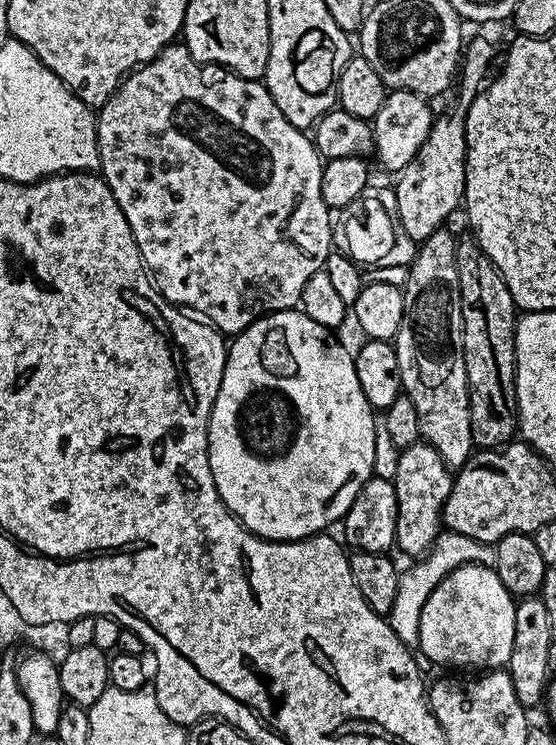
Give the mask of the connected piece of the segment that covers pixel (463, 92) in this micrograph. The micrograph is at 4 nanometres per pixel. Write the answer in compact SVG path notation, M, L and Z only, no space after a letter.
M471 40L467 41L463 49L462 63L458 69L461 108L444 112L441 116L439 113L433 119L426 142L422 142L418 154L414 154L414 158L410 158L407 166L398 173L397 180L400 181L394 184L400 225L402 230L406 230L408 237L417 242L430 238L430 234L445 227L444 219L455 208L461 207L464 198L464 158L468 154L464 137L464 113L472 105L480 89L487 85L498 60L498 52L496 56L496 48L490 41Z

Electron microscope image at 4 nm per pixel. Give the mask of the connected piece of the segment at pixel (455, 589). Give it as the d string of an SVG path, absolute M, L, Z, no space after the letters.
M463 564L458 570L442 578L438 586L434 586L434 594L430 594L430 598L426 598L426 606L422 606L422 618L418 626L419 655L424 655L436 664L445 664L448 668L503 669L510 662L510 650L514 650L516 606L517 601L512 593L506 590L506 586L502 586L495 567Z

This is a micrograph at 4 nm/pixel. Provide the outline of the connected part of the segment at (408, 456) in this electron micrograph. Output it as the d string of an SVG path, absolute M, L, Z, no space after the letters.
M417 442L403 449L396 460L396 497L398 498L398 518L396 519L397 549L401 548L408 558L420 558L433 547L436 537L442 532L444 503L452 492L453 473L442 462L434 446Z

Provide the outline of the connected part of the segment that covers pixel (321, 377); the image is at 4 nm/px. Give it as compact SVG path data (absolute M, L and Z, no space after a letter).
M299 310L287 312L270 312L261 316L243 332L236 340L227 345L228 357L222 374L222 386L218 390L218 398L214 398L214 406L208 423L208 461L210 474L214 478L214 486L228 509L240 519L245 528L249 528L255 536L264 540L305 540L308 536L323 533L332 523L343 521L350 510L354 498L358 498L358 490L377 471L376 468L376 432L378 436L378 416L366 402L366 394L362 394L362 386L358 383L356 362L351 351L347 352L329 329L318 326Z

